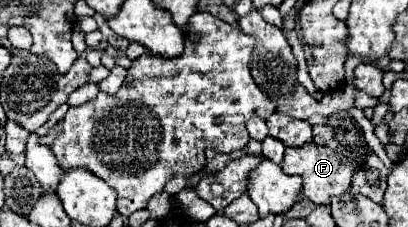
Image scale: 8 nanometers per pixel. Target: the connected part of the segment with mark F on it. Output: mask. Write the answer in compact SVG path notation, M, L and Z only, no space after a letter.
M355 123L351 129L343 127L343 139L335 139L335 143L327 143L325 147L317 147L313 141L303 147L285 147L285 159L281 167L287 175L303 177L303 195L307 199L317 205L327 205L333 195L343 195L349 191L351 179L367 155L369 147L365 143L361 127Z

